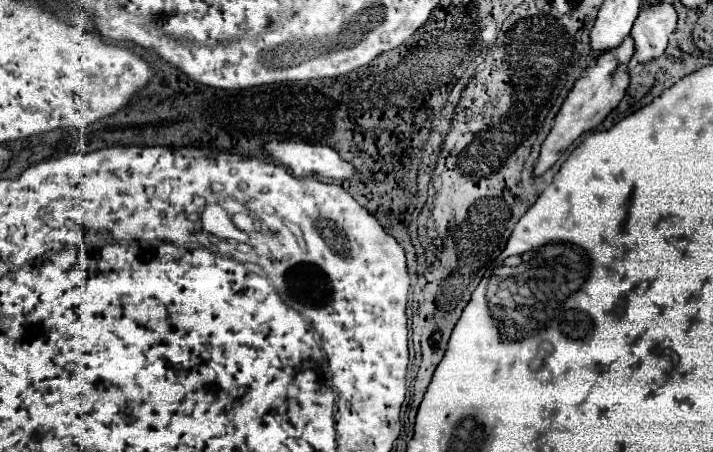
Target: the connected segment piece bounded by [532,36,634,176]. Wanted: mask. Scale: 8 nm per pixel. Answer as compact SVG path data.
M628 36L616 50L604 52L598 58L598 62L594 66L588 66L584 76L576 80L574 88L570 90L568 98L564 100L560 112L554 118L554 126L552 126L550 134L542 142L542 150L540 150L540 156L538 156L538 162L534 166L532 176L542 176L568 150L568 146L574 144L576 138L580 138L582 134L598 128L604 122L604 118L620 104L620 100L626 94L628 82L630 82L628 62L630 62L632 54L634 54L634 40Z

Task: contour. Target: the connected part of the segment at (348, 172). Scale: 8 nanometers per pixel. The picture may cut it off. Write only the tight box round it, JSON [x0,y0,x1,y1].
[264,140,356,182]

